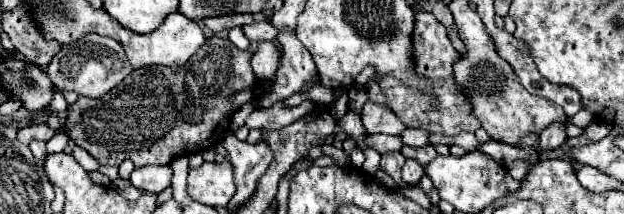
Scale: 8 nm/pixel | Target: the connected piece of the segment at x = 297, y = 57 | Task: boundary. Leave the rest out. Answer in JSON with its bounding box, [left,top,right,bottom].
[259,34,317,108]

